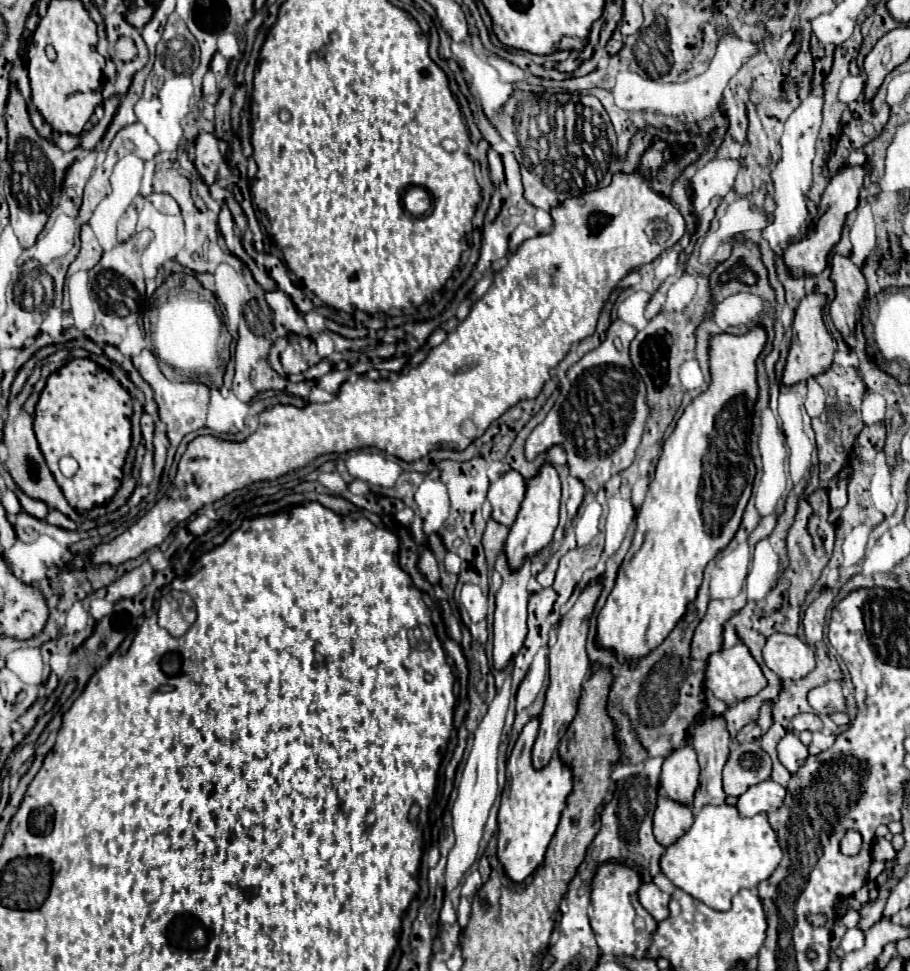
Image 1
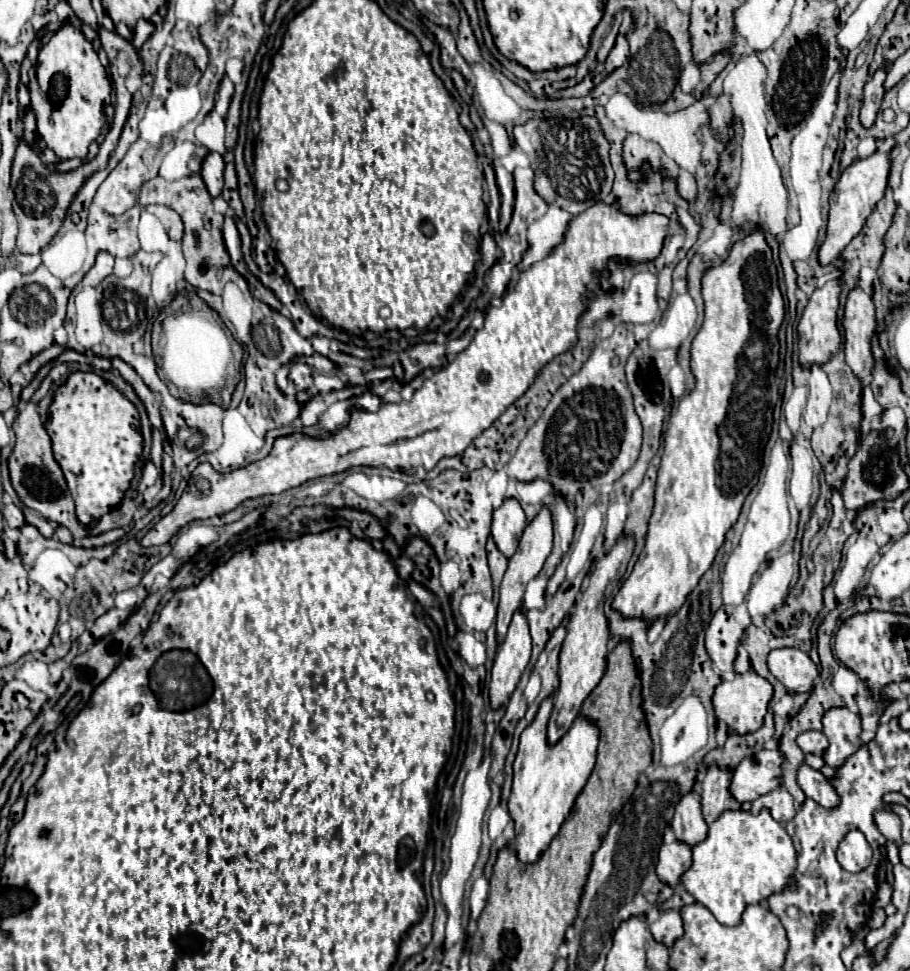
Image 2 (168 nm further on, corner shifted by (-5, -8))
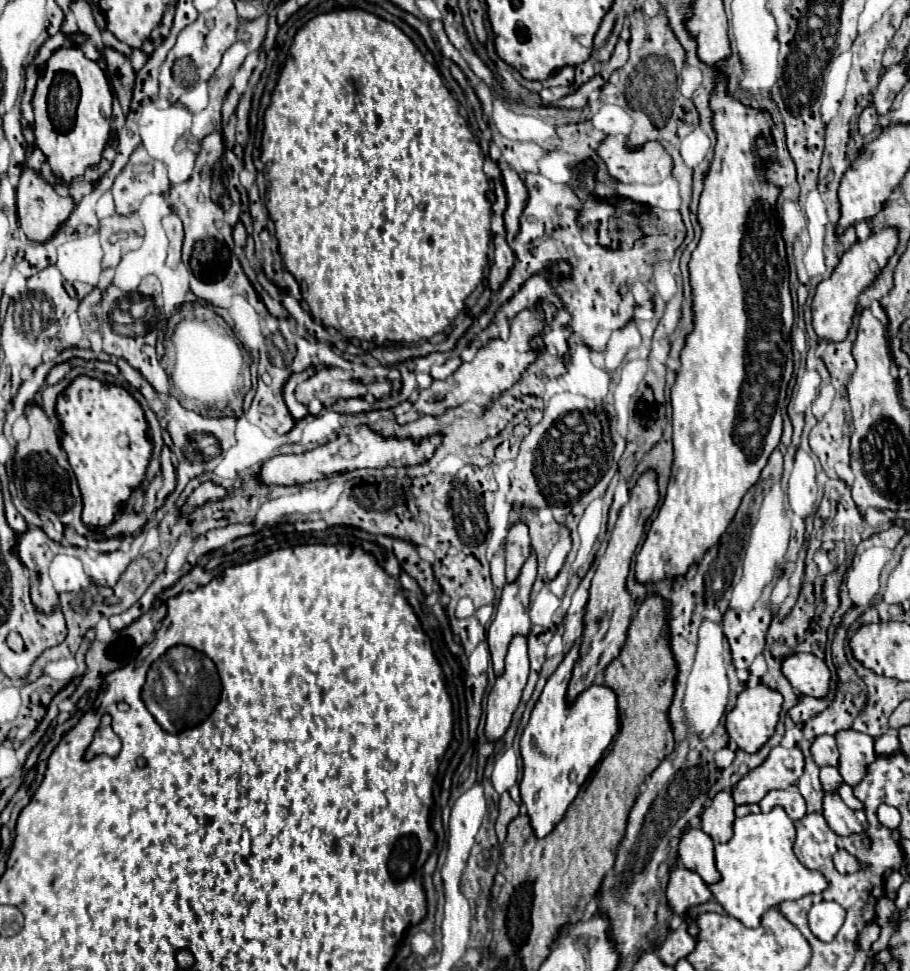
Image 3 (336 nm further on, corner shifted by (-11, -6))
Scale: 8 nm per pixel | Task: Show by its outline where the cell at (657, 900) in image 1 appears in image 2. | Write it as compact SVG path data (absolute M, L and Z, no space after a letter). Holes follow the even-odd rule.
M665 910L659 914L655 922L649 924L651 934L655 936L657 942L663 942L665 946L671 946L681 934L683 934L683 924L681 916L677 910Z

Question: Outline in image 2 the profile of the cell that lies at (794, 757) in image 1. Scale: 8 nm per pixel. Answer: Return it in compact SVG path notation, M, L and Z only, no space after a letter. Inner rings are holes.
M801 764L797 768L797 784L801 786L807 798L813 798L815 802L819 802L825 808L833 808L839 804L839 798L833 786L827 782L827 778L819 770L813 770L807 764Z

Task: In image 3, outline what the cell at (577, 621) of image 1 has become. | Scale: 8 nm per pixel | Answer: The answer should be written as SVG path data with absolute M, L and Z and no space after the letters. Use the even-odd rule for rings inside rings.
M645 470L637 484L629 490L629 502L621 508L619 518L615 522L615 530L609 538L607 550L599 560L599 566L595 570L591 590L589 590L589 602L587 602L587 614L585 614L585 628L581 636L581 650L579 650L579 660L573 668L573 678L569 684L569 700L575 700L579 692L589 688L595 678L603 674L607 664L619 654L619 650L625 644L627 638L627 628L631 624L631 614L635 610L635 600L631 592L627 592L627 576L629 576L629 566L635 554L635 548L643 536L643 528L647 518L651 516L655 504L659 500L659 488L657 488L657 472L655 470Z

